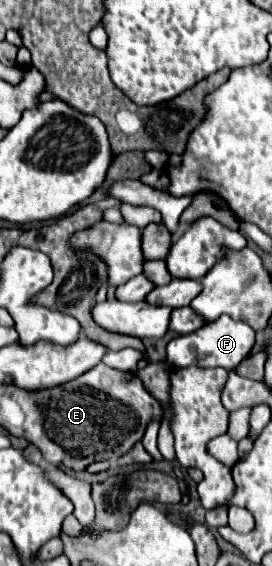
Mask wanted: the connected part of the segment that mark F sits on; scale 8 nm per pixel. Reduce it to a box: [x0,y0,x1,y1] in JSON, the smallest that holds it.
[166,316,254,370]

